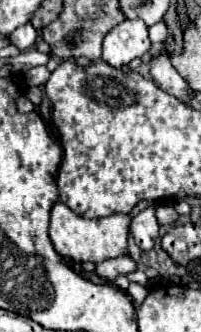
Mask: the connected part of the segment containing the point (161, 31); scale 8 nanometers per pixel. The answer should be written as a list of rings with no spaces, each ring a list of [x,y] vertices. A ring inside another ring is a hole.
[[[159,22],[155,26],[149,28],[149,38],[153,44],[165,44],[165,40],[169,38],[169,28],[165,22]]]

